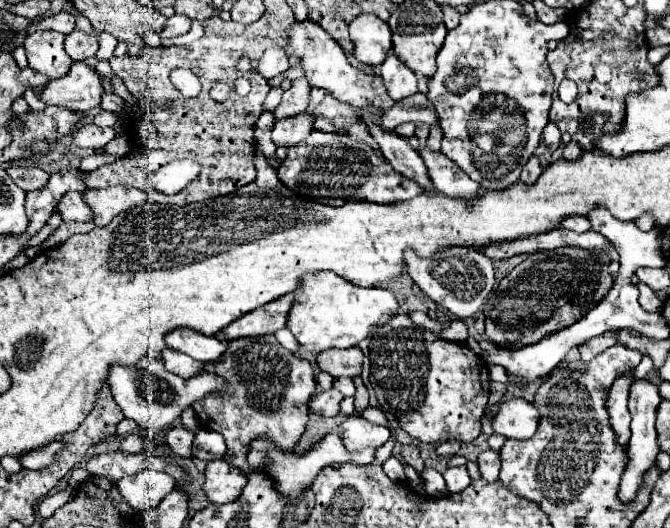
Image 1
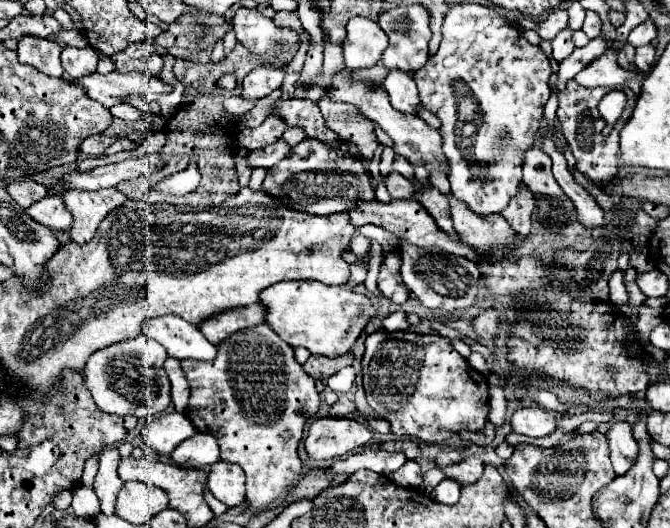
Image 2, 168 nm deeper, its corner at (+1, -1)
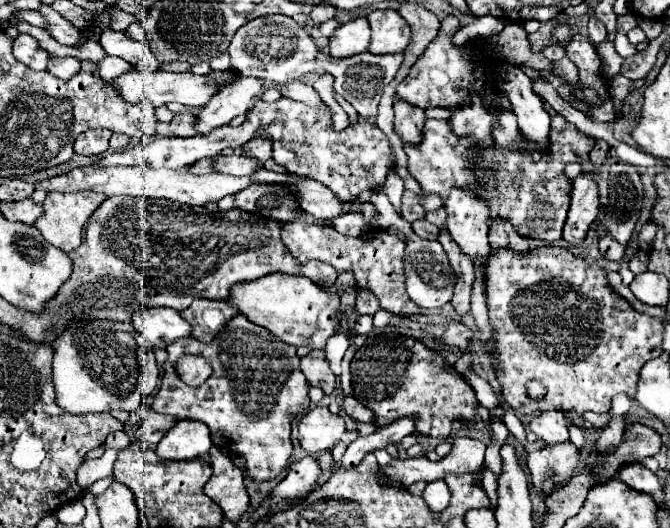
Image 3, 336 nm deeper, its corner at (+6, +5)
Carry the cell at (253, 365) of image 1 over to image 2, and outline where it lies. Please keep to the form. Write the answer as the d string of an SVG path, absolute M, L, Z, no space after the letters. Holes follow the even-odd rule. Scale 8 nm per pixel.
M267 324L239 330L227 336L217 348L217 356L209 362L181 360L181 368L191 386L185 416L199 432L215 436L221 448L221 460L239 464L243 468L247 474L247 504L251 508L267 510L281 506L285 494L301 474L297 446L303 436L303 426L319 410L319 392L315 388L315 380L293 358L293 348L289 348L289 344L285 344Z

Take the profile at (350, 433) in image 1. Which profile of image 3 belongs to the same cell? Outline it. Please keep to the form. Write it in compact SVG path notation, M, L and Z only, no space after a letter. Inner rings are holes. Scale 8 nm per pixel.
M316 406L310 410L308 416L300 420L298 440L300 446L310 456L316 456L338 444L344 432L346 432L346 422L342 416L332 414L326 406Z

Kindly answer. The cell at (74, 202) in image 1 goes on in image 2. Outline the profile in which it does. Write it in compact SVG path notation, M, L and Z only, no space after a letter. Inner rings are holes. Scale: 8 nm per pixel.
M45 196L37 204L31 204L25 212L35 222L39 222L47 228L55 228L55 230L65 230L73 222L73 216L65 210L61 196Z

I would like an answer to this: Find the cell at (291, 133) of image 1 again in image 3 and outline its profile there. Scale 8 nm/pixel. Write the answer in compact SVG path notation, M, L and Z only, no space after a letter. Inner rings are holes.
M238 152L232 156L218 156L214 166L222 174L232 174L232 176L252 176L260 168L256 158L250 158L250 156L238 154Z

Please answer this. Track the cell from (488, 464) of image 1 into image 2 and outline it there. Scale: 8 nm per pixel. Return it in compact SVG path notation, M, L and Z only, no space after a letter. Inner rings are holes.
M467 456L463 458L459 464L453 464L453 466L445 466L443 468L443 474L445 478L451 478L451 480L457 480L461 486L465 484L473 484L481 478L483 474L483 462L479 456Z

